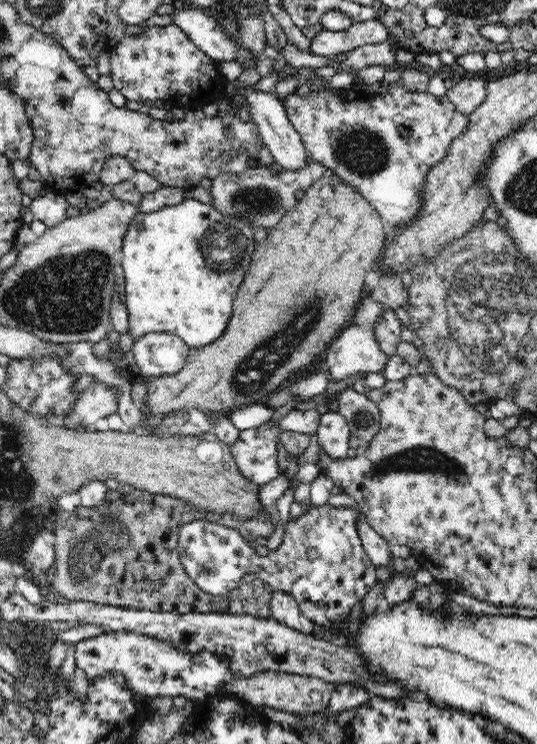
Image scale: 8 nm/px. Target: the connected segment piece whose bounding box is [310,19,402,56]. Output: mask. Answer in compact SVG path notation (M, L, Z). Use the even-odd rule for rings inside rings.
M378 19L366 22L354 23L348 30L332 32L322 29L311 40L311 55L334 56L340 53L348 53L366 44L380 44L388 42L391 46L401 48L396 38L388 32L388 29Z

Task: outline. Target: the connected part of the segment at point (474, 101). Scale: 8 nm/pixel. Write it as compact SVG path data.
M458 80L445 95L461 114L469 116L485 100L486 88L482 80Z

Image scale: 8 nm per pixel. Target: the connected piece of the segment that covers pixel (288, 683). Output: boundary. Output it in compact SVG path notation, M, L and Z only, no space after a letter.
M274 671L258 672L250 678L237 676L237 674L228 675L223 685L226 692L234 694L234 698L242 699L251 705L270 706L276 710L304 716L311 716L326 709L330 703L332 691L335 689L335 683L326 682L321 678Z

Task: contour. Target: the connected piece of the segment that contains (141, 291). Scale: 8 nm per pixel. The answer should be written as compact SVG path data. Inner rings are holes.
M198 198L184 199L180 204L156 212L139 212L126 230L121 263L124 271L124 305L129 315L130 335L138 340L151 332L166 332L179 336L190 349L202 348L218 340L232 317L233 302L256 246L253 226L236 217L216 211Z

